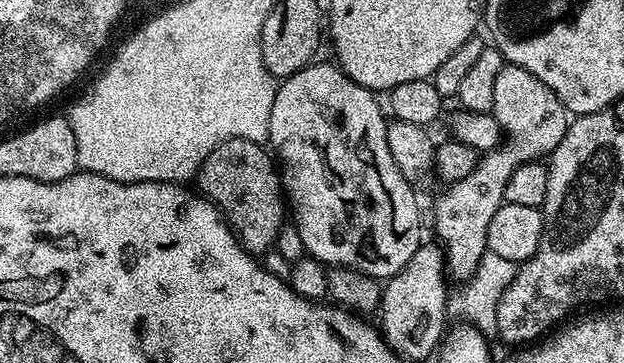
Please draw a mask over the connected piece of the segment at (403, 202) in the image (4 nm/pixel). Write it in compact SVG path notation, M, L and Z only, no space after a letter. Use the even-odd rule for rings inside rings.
M319 64L307 65L301 71L294 73L293 76L282 78L278 82L273 99L273 111L269 111L267 141L281 166L281 180L285 197L289 202L290 212L291 209L295 212L293 224L301 235L304 250L315 260L322 261L328 267L353 269L356 273L363 273L367 277L386 279L397 275L397 271L401 271L401 267L405 267L405 263L409 263L409 259L413 259L413 255L419 250L421 244L421 238L419 238L419 205L415 202L414 191L411 190L413 185L411 181L403 177L397 163L393 161L393 157L389 153L389 145L386 143L386 129L389 121L386 116L383 118L385 109L382 104L379 106L379 101L375 98L378 96L372 90L353 83L353 79L349 79L338 64Z

